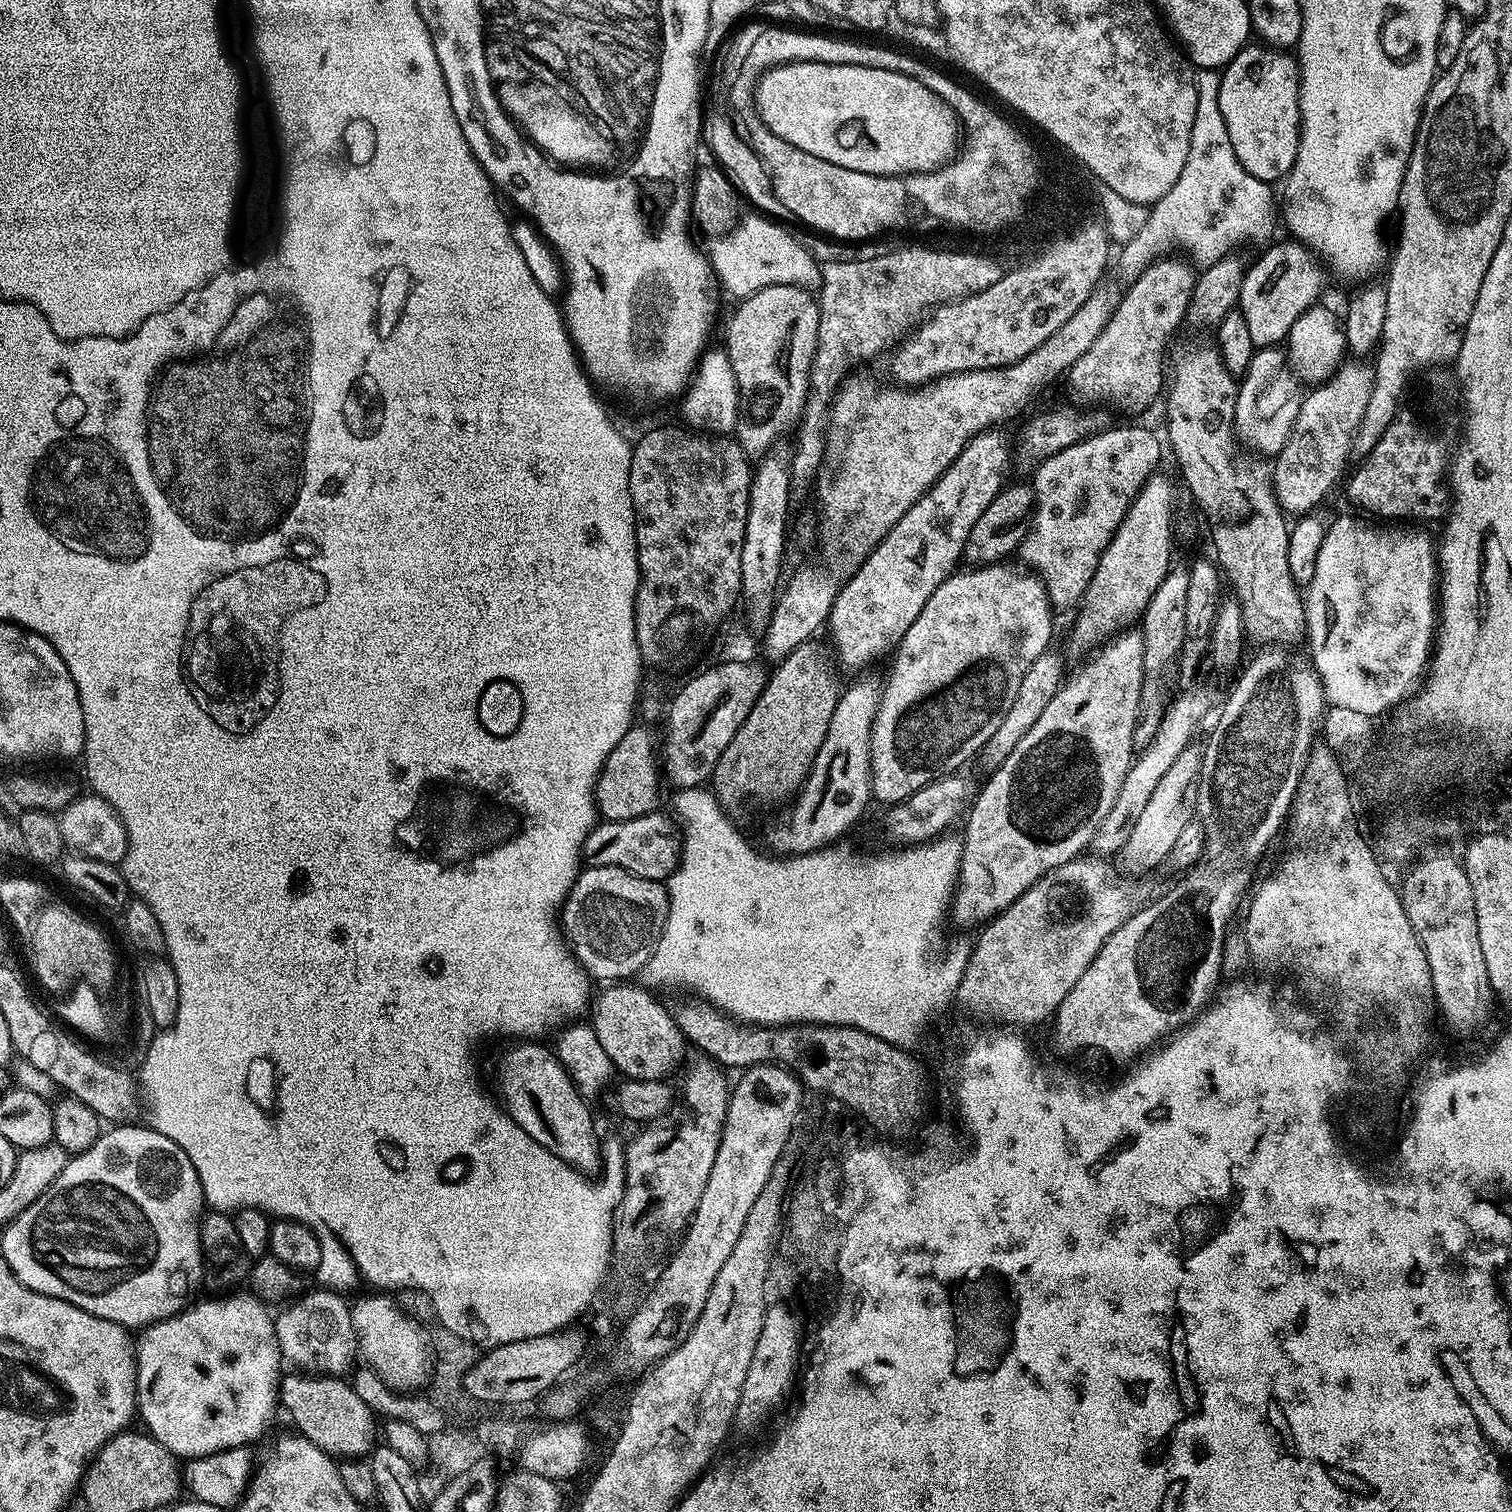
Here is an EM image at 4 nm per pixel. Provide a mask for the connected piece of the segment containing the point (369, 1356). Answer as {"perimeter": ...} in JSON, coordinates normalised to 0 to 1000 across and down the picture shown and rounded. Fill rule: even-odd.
{"perimeter":[[[241,860],[238,865],[233,862],[232,866],[235,890],[240,901],[248,906],[250,911],[253,911],[260,921],[273,922],[275,915],[283,910],[283,892],[280,881],[278,881],[272,873],[262,870],[262,867],[257,865],[257,860]]]}

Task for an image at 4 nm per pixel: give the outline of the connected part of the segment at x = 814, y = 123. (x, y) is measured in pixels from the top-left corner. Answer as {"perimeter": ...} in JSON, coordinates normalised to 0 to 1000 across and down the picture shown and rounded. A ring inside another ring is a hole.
{"perimeter":[[[526,40],[524,42],[515,43],[503,51],[499,59],[499,71],[507,84],[512,89],[515,89],[516,92],[522,94],[533,102],[538,102],[538,104],[544,104],[546,107],[552,107],[552,110],[560,110],[560,112],[567,112],[570,115],[593,118],[595,114],[597,114],[596,115],[616,114],[624,110],[632,103],[634,96],[636,93],[636,83],[633,80],[632,75],[618,60],[614,59],[610,54],[599,48],[571,45],[569,43],[546,43],[537,40]]]}

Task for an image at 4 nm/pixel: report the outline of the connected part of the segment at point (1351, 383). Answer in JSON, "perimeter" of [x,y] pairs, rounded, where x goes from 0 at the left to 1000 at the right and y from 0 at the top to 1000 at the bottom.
{"perimeter":[[[890,239],[884,243],[879,251],[875,254],[871,254],[867,257],[868,259],[860,265],[858,276],[856,276],[854,284],[852,288],[851,295],[843,302],[844,310],[840,312],[841,322],[844,324],[844,331],[847,333],[850,339],[865,340],[876,331],[876,327],[881,323],[881,319],[886,316],[889,311],[889,306],[893,304],[894,298],[894,287],[897,285],[901,274],[903,273],[903,267],[905,265],[907,251],[905,245],[902,245],[897,239]]]}

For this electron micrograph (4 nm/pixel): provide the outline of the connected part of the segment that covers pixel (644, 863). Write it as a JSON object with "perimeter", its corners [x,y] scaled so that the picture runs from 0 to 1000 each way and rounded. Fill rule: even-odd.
{"perimeter":[[[438,536],[428,537],[426,540],[416,542],[403,542],[395,544],[386,558],[386,568],[391,573],[409,573],[425,581],[441,583],[447,576],[448,567],[451,563],[451,556],[447,554],[448,543],[438,540]]]}

